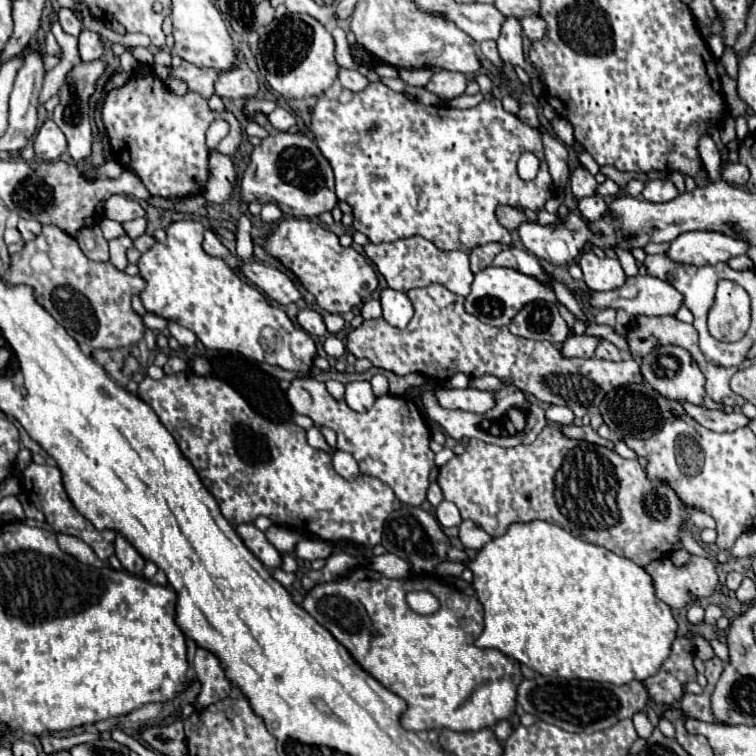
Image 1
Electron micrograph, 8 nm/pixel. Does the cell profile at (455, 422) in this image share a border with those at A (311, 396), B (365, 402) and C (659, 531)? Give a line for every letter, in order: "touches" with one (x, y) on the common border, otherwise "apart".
A: touches (422, 412)
B: apart
C: touches (509, 446)

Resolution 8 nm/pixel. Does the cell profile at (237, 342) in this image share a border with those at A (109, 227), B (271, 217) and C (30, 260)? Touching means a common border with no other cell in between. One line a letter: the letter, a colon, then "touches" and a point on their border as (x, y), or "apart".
A: apart
B: apart
C: touches (144, 281)

